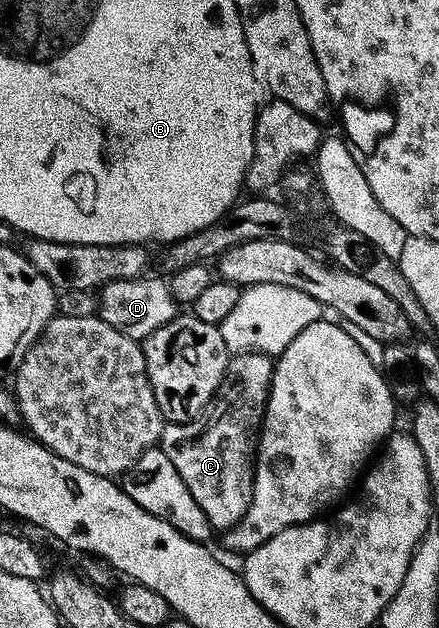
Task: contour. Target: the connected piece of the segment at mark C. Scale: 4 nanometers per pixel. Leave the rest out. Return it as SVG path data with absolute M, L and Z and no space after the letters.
M259 351L233 354L228 360L228 372L220 383L220 390L216 392L210 410L203 416L204 428L197 435L190 436L185 443L180 443L181 424L165 422L160 434L160 450L166 453L166 457L170 457L174 469L178 469L178 477L186 481L186 489L190 489L192 500L199 505L202 513L206 513L208 524L220 533L235 527L252 500L254 460L260 427L264 423L264 410L268 404L268 386L272 384L273 366L273 356L261 355Z

